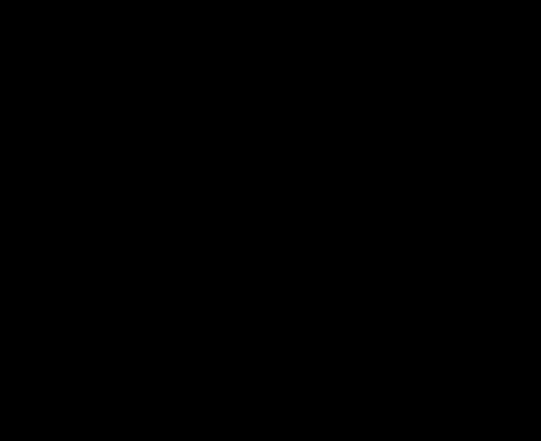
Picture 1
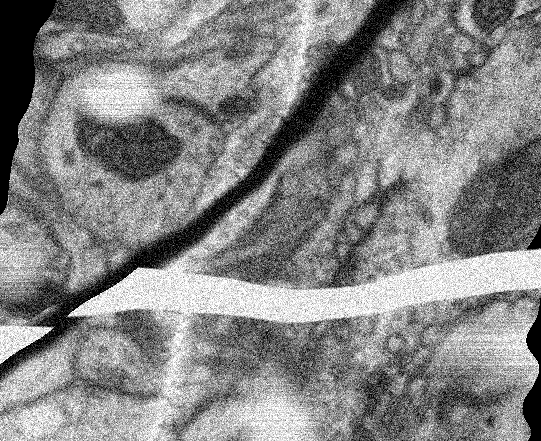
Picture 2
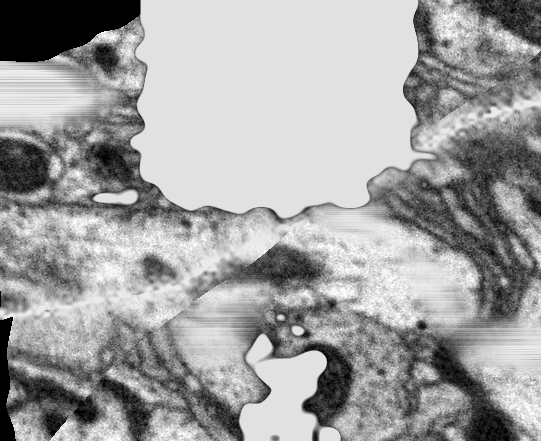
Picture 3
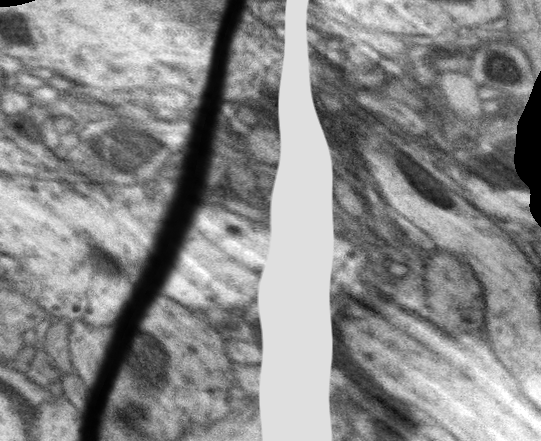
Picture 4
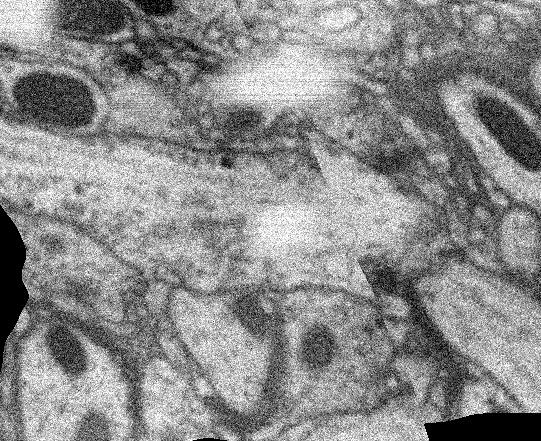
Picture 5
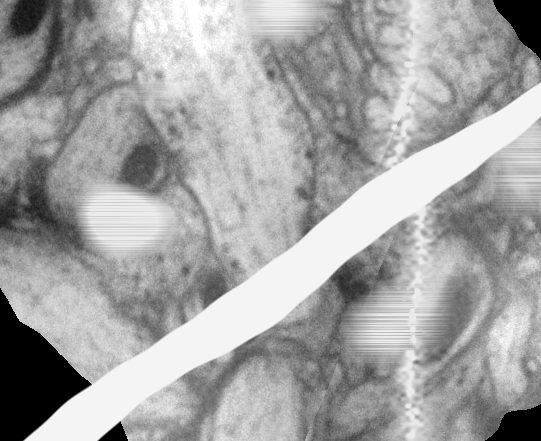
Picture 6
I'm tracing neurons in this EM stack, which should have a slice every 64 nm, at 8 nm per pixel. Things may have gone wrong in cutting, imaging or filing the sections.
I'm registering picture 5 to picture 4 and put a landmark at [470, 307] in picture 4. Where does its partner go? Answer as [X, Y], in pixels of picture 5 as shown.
[528, 270]

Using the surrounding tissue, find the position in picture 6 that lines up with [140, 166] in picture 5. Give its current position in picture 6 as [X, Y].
[226, 0]

